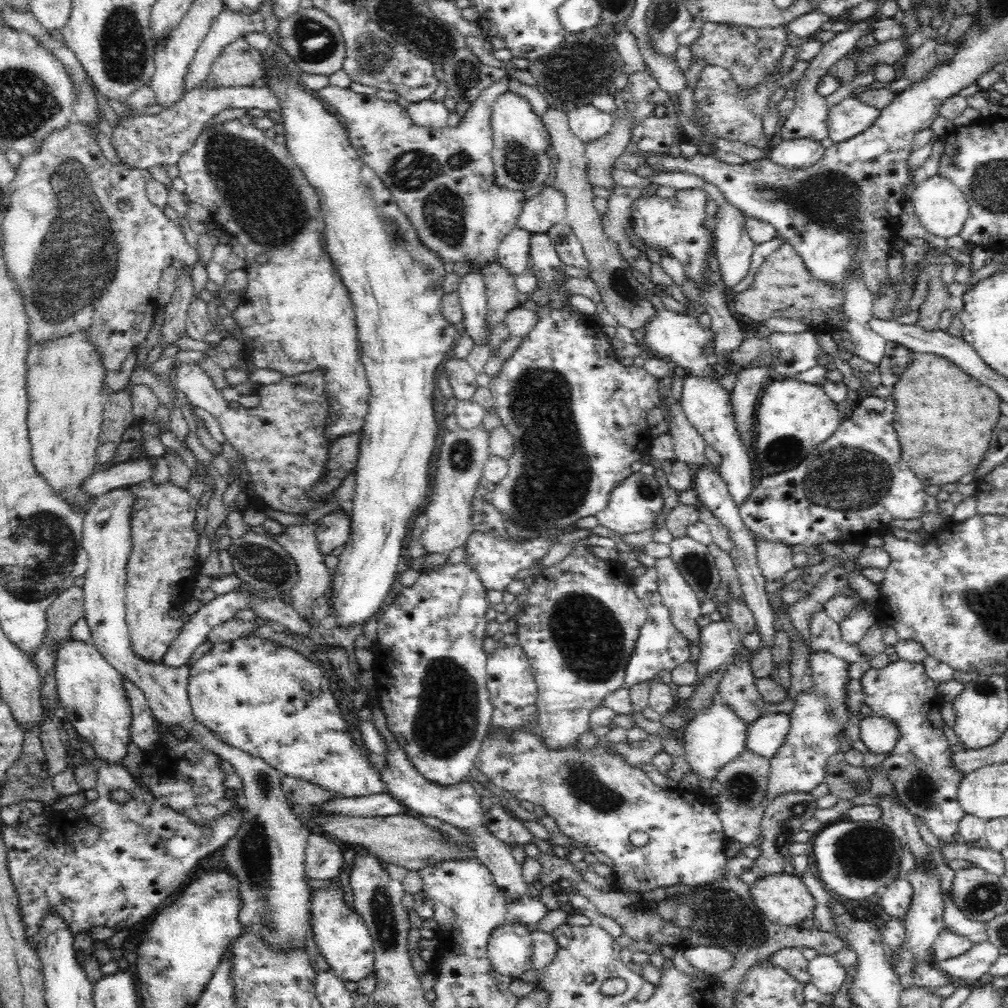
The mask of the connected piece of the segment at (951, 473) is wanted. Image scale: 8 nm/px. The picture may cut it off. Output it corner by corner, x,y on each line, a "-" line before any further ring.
913,353
911,361
894,385
892,396
896,405
894,421
902,451
902,462
906,463
910,467
910,470
912,470
926,486
942,486
942,484
958,483
962,476
972,472
972,470
982,462
984,454
988,452
988,448
990,448
990,438
992,438
992,428
996,426
998,419
1003,416
1000,412
1001,396
997,392
994,392
993,388
988,388
988,386
986,386
986,388
978,388
978,380
970,378
970,375
968,373
964,374
964,371
959,366
956,366
947,358
936,354

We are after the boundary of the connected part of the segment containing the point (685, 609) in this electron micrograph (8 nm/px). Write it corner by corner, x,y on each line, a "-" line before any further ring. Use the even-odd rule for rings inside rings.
670,557
657,559
654,567
659,578
661,601
671,614
672,625
690,643
700,645
701,629
696,619
702,615
701,600

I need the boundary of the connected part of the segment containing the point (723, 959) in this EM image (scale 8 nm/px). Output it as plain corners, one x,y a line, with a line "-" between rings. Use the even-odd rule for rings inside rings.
700,945
687,948
684,951
686,960
698,970
705,970
711,974
726,974
735,956
725,948
718,946

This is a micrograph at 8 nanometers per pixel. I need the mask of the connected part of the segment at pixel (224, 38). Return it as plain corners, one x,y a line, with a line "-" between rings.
224,8
212,21
208,34
194,54
194,60
186,74
186,90
192,90
208,78
213,60
240,35
257,34
264,38
264,20
260,11
254,14
238,14

